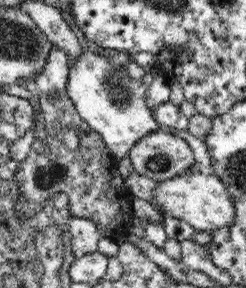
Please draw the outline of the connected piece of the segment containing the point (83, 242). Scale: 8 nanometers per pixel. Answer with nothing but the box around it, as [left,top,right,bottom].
[69,217,101,259]

